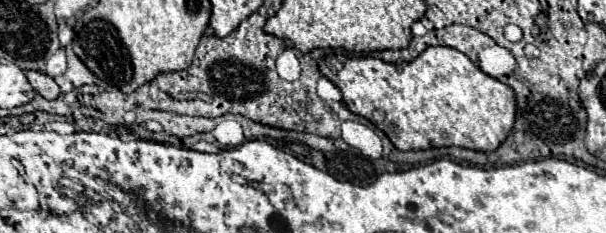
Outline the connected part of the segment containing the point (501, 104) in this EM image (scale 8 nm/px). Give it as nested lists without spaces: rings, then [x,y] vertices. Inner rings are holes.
[[[430,47],[430,49],[426,49],[424,53],[420,53],[412,63],[402,63],[402,65],[398,65],[398,67],[396,67],[394,63],[386,63],[386,61],[382,61],[382,59],[378,59],[378,57],[370,57],[370,55],[356,55],[354,59],[342,57],[340,63],[342,63],[342,69],[338,69],[338,71],[330,69],[324,61],[318,63],[318,69],[320,69],[320,73],[322,73],[326,79],[330,79],[330,81],[340,89],[340,93],[342,93],[342,97],[344,97],[344,105],[346,105],[352,113],[368,119],[368,121],[374,123],[380,131],[384,131],[384,133],[388,135],[388,139],[392,141],[392,145],[394,145],[396,149],[400,149],[400,151],[418,151],[418,149],[428,149],[428,147],[450,147],[450,145],[456,145],[456,147],[466,147],[466,149],[476,149],[476,151],[492,153],[492,151],[496,151],[496,149],[500,147],[500,143],[510,135],[510,131],[512,131],[512,127],[514,127],[514,115],[516,115],[514,91],[512,91],[508,85],[500,83],[498,79],[482,73],[482,71],[480,71],[464,53],[460,53],[458,49],[450,49],[450,47]]]

